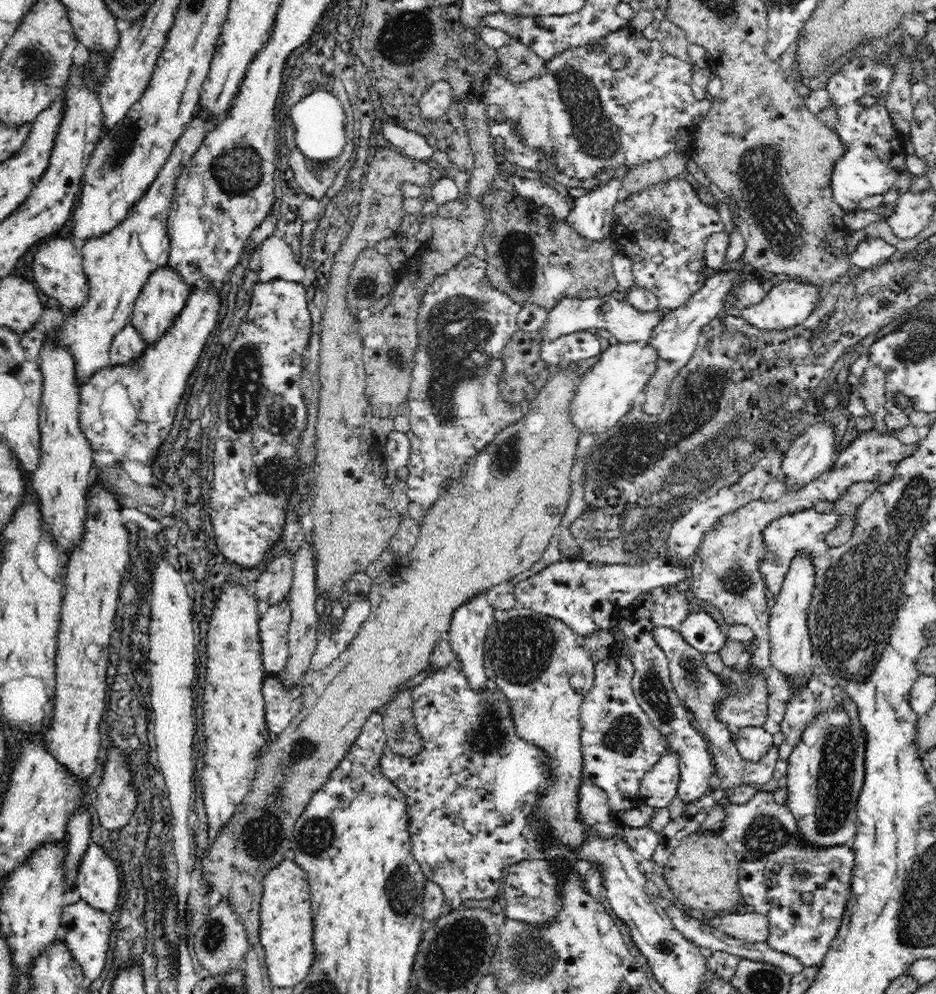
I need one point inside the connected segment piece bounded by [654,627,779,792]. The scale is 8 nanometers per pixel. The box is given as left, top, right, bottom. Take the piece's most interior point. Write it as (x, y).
(703, 692)

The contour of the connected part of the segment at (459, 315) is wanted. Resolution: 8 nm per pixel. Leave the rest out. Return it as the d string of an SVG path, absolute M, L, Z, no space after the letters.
M474 253L462 256L442 274L436 274L425 285L416 316L417 343L412 350L413 370L410 388L407 394L409 404L409 424L407 432L411 450L407 468L408 513L416 520L424 514L434 500L440 482L446 476L456 476L469 457L476 456L478 450L492 443L496 432L521 417L520 404L504 402L498 395L496 384L498 373L503 364L500 362L500 350L517 332L517 315L521 307L513 305L504 293L496 291L490 285L484 285L482 278L487 271L487 260L480 259Z

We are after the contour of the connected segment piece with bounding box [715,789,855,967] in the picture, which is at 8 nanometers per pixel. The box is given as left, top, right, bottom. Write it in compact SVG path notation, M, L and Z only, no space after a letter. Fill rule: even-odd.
M760 789L746 804L732 804L727 799L717 801L715 806L723 806L726 811L720 838L739 858L741 894L746 904L753 906L769 923L766 942L772 950L787 954L798 959L805 967L819 967L829 951L832 941L840 929L844 911L850 896L852 868L855 855L850 846L828 848L827 851L810 852L809 848L803 851L796 838L796 822L785 806L780 806L773 800L773 794ZM805 867L811 872L810 879L792 879L790 872L794 868ZM800 892L811 892L812 902L808 904L800 901Z

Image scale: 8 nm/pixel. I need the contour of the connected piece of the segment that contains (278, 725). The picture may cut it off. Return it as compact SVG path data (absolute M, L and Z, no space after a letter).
M276 674L269 675L266 683L263 684L263 693L266 703L267 723L271 732L275 735L282 732L294 714L300 708L300 693L296 691L280 691L276 684Z

